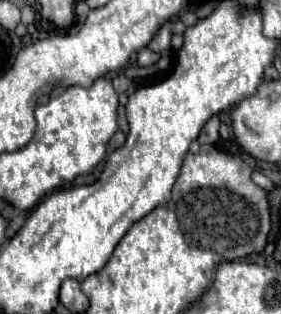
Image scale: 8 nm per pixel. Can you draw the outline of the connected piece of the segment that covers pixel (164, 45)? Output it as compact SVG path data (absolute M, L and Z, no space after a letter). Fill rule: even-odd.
M165 23L161 29L159 29L159 33L157 33L157 37L153 37L153 41L147 45L151 51L155 51L155 53L163 53L163 51L171 51L171 35L173 35L173 31L171 31L173 27L171 27L171 23Z

